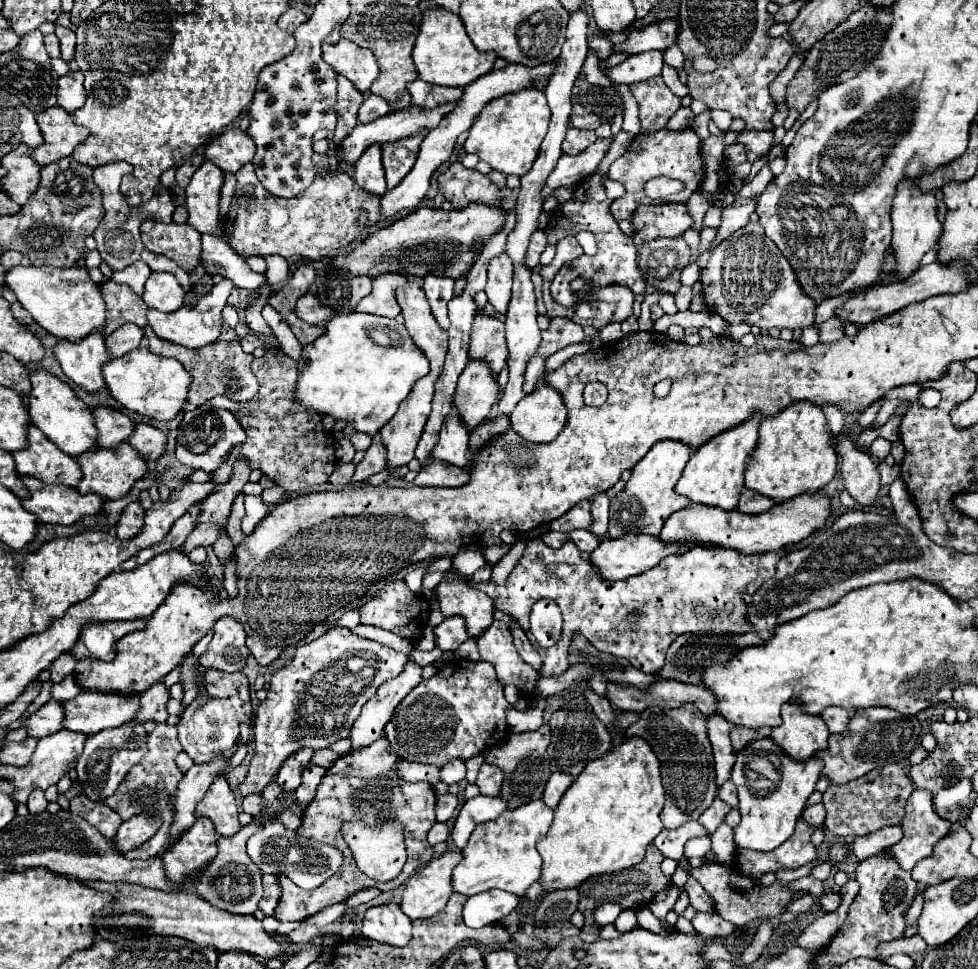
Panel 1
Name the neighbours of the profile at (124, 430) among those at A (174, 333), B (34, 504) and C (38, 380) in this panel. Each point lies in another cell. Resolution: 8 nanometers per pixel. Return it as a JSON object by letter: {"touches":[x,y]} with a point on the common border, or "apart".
{"A":"apart","B":"apart","C":{"touches":[94,427]}}

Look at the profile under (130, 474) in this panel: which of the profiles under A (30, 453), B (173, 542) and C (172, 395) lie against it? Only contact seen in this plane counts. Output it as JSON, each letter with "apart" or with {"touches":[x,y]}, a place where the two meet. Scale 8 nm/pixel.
{"A":{"touches":[79,471]},"B":"apart","C":"apart"}

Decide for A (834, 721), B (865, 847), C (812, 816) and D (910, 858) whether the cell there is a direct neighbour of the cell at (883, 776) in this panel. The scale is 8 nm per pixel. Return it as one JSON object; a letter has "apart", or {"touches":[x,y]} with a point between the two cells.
{"A":"apart","B":{"touches":[875,831]},"C":{"touches":[825,812]},"D":{"touches":[905,806]}}

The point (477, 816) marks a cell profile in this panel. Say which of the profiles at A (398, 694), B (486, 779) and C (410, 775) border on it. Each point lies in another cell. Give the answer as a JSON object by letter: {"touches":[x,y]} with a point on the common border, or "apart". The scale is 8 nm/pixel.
{"A":"apart","B":{"touches":[489,795]},"C":"apart"}

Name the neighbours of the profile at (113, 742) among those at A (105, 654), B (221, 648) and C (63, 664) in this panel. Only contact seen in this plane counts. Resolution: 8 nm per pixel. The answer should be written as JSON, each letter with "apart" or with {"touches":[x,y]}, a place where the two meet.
{"A":"apart","B":"apart","C":"apart"}

